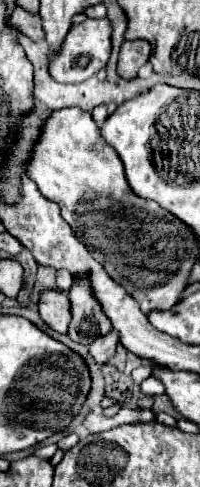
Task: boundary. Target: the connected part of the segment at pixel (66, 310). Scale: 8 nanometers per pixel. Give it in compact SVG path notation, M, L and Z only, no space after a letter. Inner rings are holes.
M42 290L38 294L38 312L42 320L56 332L66 332L70 324L70 302L62 290Z

